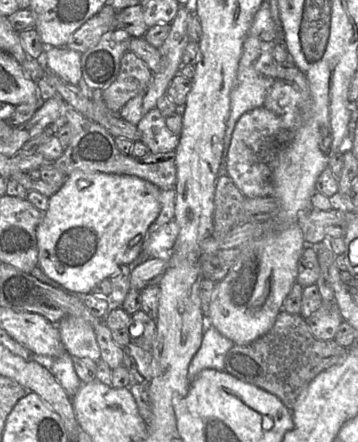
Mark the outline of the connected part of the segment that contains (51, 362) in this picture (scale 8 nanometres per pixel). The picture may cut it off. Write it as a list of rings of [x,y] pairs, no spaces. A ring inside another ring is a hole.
[[[66,351],[56,358],[35,355],[33,360],[49,370],[72,398],[82,385],[74,369],[73,357]]]

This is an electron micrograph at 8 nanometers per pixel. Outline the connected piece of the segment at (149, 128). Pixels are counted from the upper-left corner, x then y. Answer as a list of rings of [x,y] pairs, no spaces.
[[[155,107],[137,124],[140,141],[148,146],[153,154],[174,151],[179,136],[172,133],[166,125],[166,118]]]

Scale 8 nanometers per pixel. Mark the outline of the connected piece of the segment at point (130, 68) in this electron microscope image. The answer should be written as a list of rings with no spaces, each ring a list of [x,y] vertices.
[[[127,51],[121,58],[120,70],[115,81],[102,90],[102,99],[108,109],[117,114],[132,98],[150,84],[153,73],[135,53]]]

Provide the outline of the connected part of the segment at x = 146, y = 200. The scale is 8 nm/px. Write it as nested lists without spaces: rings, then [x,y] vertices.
[[[75,170],[67,176],[63,186],[49,197],[48,209],[44,213],[42,222],[37,227],[36,237],[38,247],[38,268],[50,279],[60,284],[64,290],[72,294],[86,295],[91,293],[96,284],[104,279],[110,278],[122,266],[129,265],[139,256],[143,248],[143,243],[147,238],[148,228],[160,213],[160,192],[161,190],[156,185],[136,176]]]

